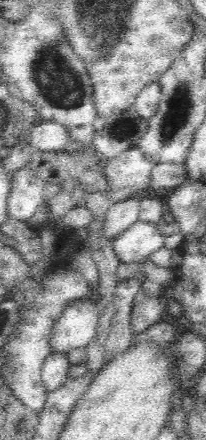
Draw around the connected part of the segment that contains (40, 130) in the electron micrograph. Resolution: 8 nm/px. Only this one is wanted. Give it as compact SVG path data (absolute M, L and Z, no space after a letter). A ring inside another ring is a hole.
M38 120L30 130L28 143L38 151L63 151L70 142L67 129L53 121Z

